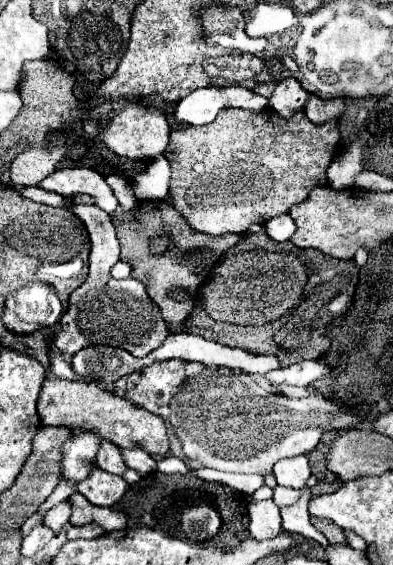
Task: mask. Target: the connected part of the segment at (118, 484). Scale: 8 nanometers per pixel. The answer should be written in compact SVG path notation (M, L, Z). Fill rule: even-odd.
M93 468L93 472L77 484L77 492L81 492L95 506L113 506L125 494L127 486L129 484L121 476Z

